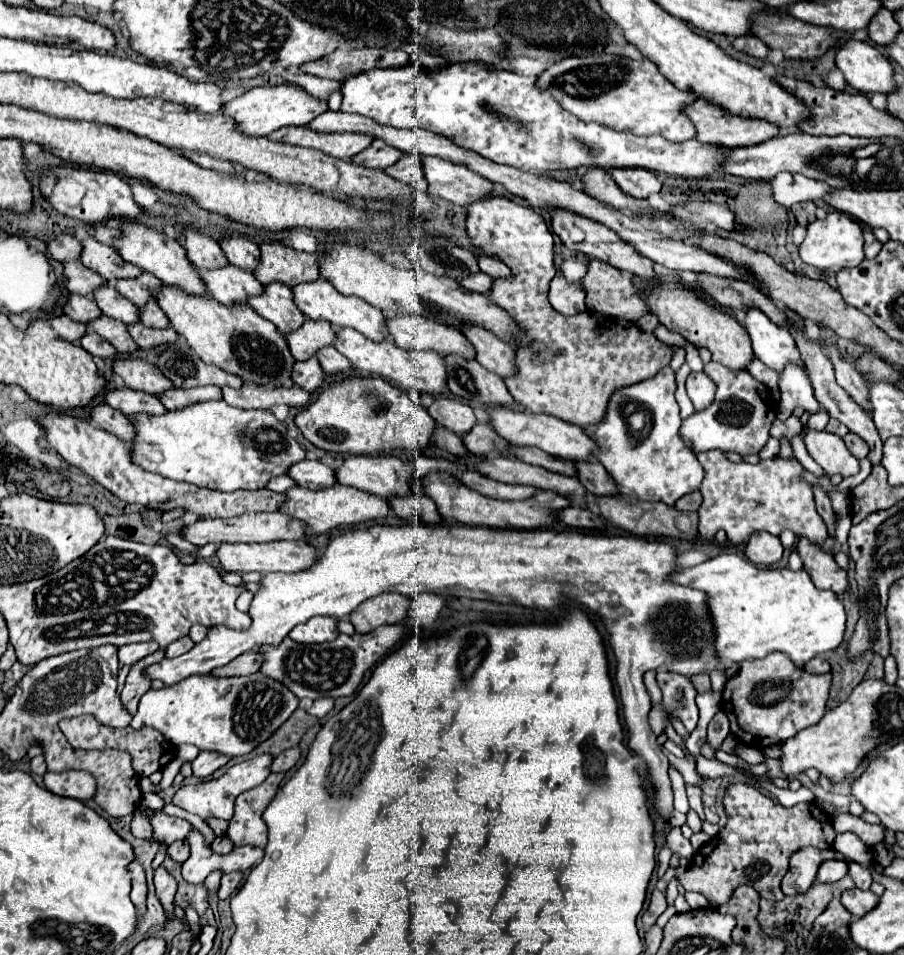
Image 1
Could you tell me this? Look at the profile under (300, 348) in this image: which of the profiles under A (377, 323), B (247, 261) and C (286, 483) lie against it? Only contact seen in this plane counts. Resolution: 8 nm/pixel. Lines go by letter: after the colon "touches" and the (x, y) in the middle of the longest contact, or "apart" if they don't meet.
A: touches (325, 320)
B: apart
C: apart

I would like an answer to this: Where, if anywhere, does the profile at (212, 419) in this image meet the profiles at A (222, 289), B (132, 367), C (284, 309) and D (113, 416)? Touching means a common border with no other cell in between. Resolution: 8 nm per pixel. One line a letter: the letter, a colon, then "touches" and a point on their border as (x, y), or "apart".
A: apart
B: apart
C: apart
D: touches (134, 431)

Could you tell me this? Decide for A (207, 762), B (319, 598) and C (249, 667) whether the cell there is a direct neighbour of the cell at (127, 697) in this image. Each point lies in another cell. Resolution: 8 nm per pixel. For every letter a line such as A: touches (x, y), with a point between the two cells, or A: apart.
A: apart
B: touches (148, 666)
C: apart

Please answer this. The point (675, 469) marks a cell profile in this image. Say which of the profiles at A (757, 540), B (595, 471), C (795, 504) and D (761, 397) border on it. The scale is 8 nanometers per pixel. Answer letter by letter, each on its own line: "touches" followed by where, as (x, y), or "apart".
A: apart
B: touches (607, 471)
C: touches (703, 470)
D: touches (679, 433)

